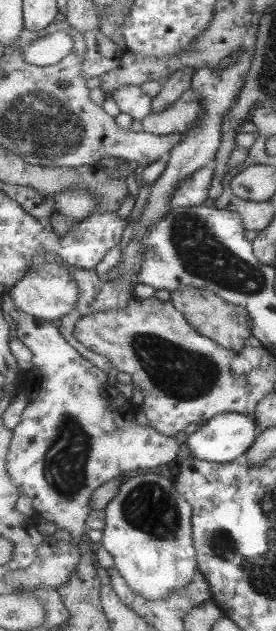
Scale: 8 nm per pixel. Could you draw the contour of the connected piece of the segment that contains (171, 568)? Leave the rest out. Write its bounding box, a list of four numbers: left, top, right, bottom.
[101,474,198,600]

